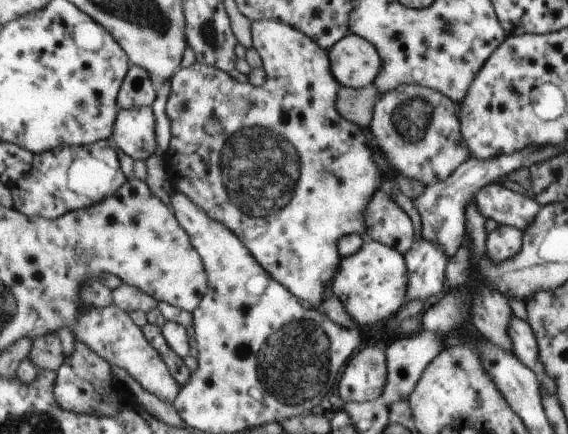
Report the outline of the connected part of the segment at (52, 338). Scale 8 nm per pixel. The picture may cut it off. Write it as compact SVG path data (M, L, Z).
M59 334L47 335L35 341L30 359L40 370L60 371L67 362Z

